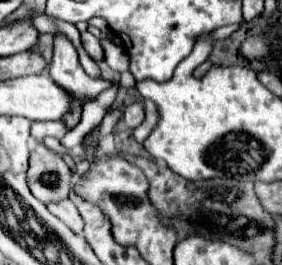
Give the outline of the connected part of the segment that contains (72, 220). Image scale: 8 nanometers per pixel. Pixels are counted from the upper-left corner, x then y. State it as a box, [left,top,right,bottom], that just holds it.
[47,199,83,233]

